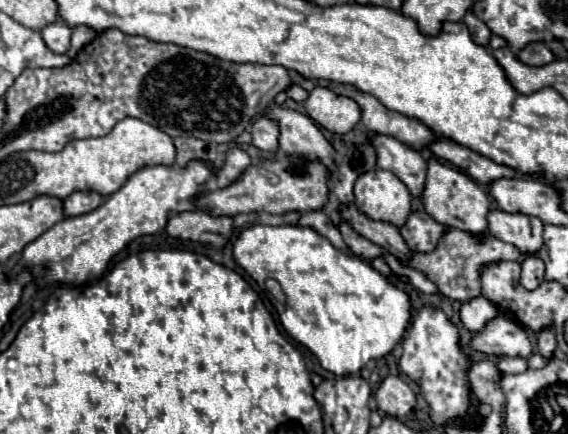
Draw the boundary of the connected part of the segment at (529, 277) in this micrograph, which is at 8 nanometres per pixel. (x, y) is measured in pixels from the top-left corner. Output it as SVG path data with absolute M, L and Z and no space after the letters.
M529 255L521 263L521 285L527 291L537 289L543 283L543 275L545 275L545 265L537 255Z

